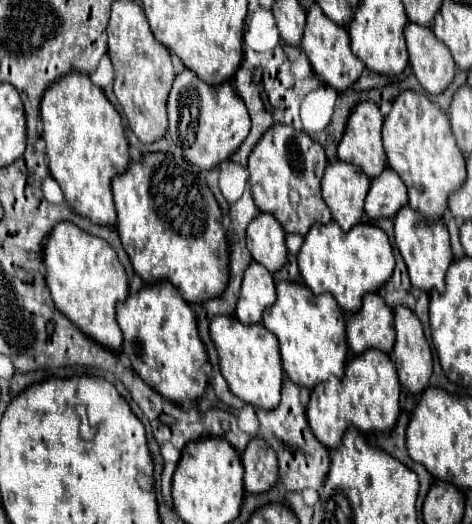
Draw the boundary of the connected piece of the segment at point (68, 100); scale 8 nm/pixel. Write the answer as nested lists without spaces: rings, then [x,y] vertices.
[[[70,72],[62,78],[58,78],[50,88],[46,88],[40,104],[40,114],[42,114],[42,138],[46,142],[46,158],[50,166],[52,178],[58,182],[62,188],[64,200],[72,206],[72,210],[94,224],[100,226],[116,226],[116,210],[112,202],[112,192],[110,192],[110,182],[116,174],[122,174],[128,170],[130,164],[130,154],[128,154],[128,140],[122,128],[122,118],[118,110],[110,104],[102,88],[94,86],[88,74],[82,72]]]

